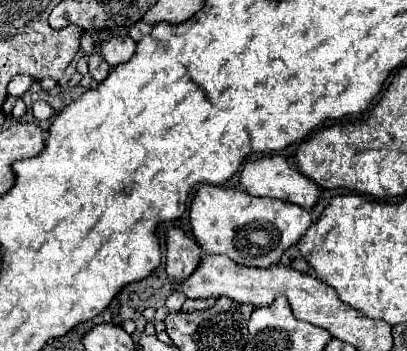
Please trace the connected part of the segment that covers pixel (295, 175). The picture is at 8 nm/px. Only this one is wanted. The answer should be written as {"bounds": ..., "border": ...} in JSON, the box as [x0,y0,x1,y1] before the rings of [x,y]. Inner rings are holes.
{"bounds":[241,155,319,209],"border":[[[281,155],[247,161],[243,171],[241,171],[241,185],[249,195],[275,197],[275,199],[295,203],[295,205],[305,207],[305,209],[315,207],[319,201],[319,187],[309,177],[305,177],[301,171],[297,171],[293,165],[289,165],[287,159]]]}

